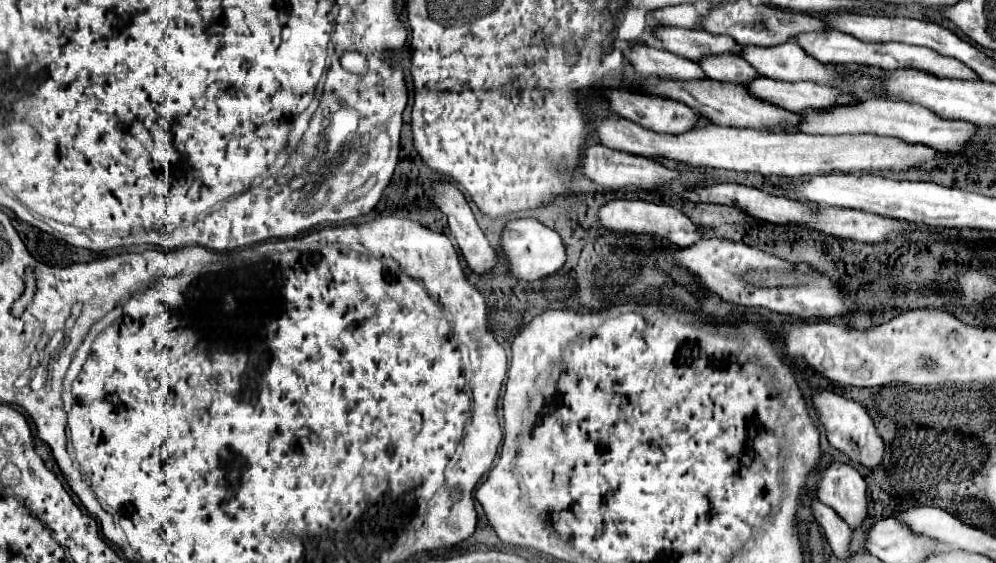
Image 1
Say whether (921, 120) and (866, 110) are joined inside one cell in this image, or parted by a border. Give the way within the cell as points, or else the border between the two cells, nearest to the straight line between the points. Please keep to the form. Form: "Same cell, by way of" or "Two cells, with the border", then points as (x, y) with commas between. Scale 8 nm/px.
Same cell, by way of (894, 111)

